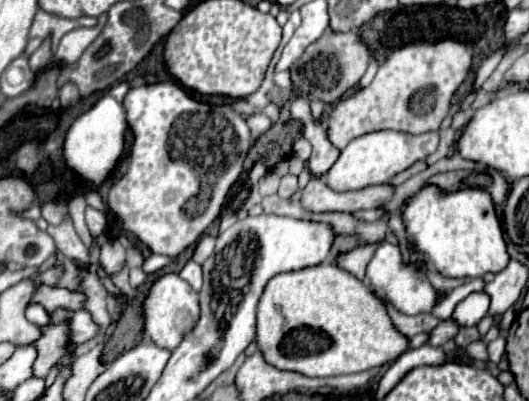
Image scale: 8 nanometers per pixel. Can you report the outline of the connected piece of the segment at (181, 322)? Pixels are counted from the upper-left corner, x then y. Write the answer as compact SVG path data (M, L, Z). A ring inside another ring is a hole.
M165 274L153 284L149 298L145 298L143 314L145 334L157 346L165 350L175 350L175 346L179 346L179 342L187 336L187 330L193 330L195 322L199 322L199 294L177 274Z

